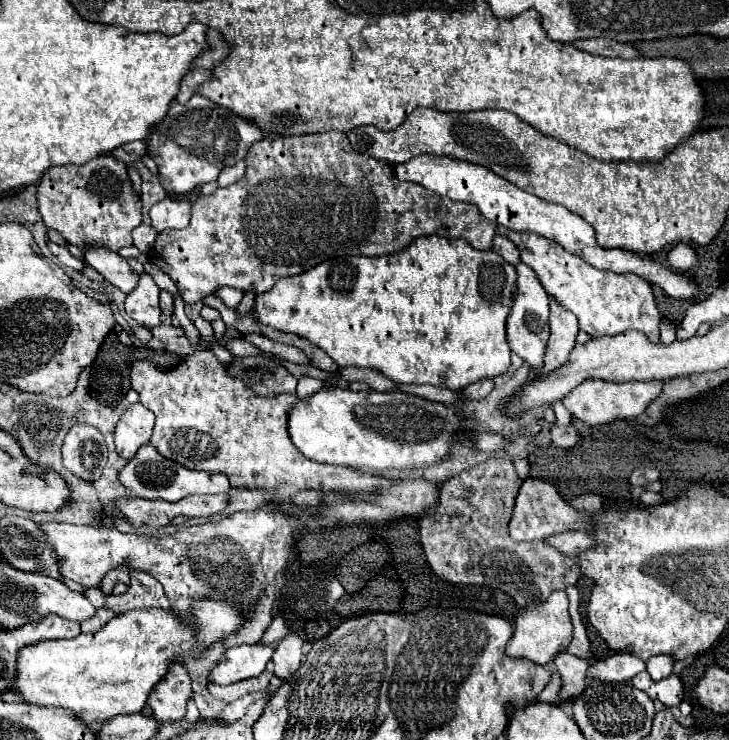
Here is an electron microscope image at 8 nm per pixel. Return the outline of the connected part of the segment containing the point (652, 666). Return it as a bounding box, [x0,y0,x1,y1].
[647,656,677,680]

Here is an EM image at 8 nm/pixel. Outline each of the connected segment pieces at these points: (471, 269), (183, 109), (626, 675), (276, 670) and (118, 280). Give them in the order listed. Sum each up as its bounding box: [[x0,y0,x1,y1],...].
[[257,236,517,390],[147,94,263,194],[589,652,645,682],[271,634,303,680],[85,248,139,294]]

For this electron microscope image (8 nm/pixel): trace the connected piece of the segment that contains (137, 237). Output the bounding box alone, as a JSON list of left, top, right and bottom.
[133,224,157,254]

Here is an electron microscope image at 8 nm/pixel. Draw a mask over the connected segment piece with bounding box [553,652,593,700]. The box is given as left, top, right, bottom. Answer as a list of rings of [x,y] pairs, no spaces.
[[[561,652],[553,664],[563,680],[563,690],[561,690],[561,698],[563,700],[573,700],[577,694],[583,692],[585,688],[585,672],[589,668],[593,660],[583,660],[583,658],[577,658],[569,652]]]

